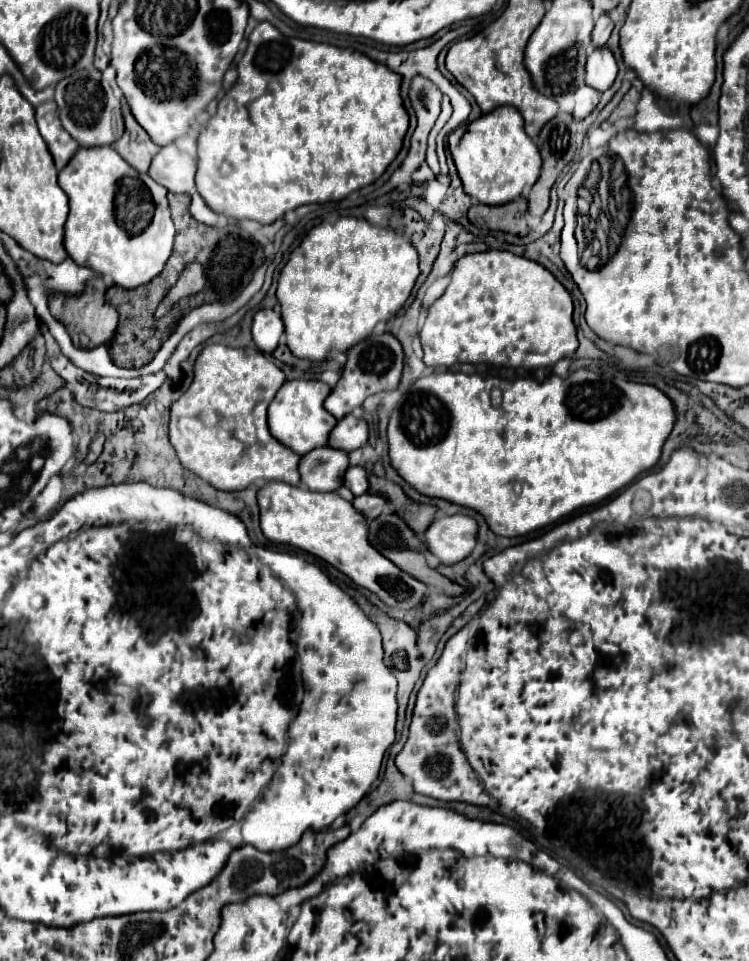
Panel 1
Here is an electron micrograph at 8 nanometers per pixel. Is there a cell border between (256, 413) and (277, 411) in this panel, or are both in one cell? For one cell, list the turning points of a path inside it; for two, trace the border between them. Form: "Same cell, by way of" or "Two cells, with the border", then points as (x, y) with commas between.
Two cells, with the border (286, 381), (268, 406), (267, 421), (272, 436), (301, 457)

